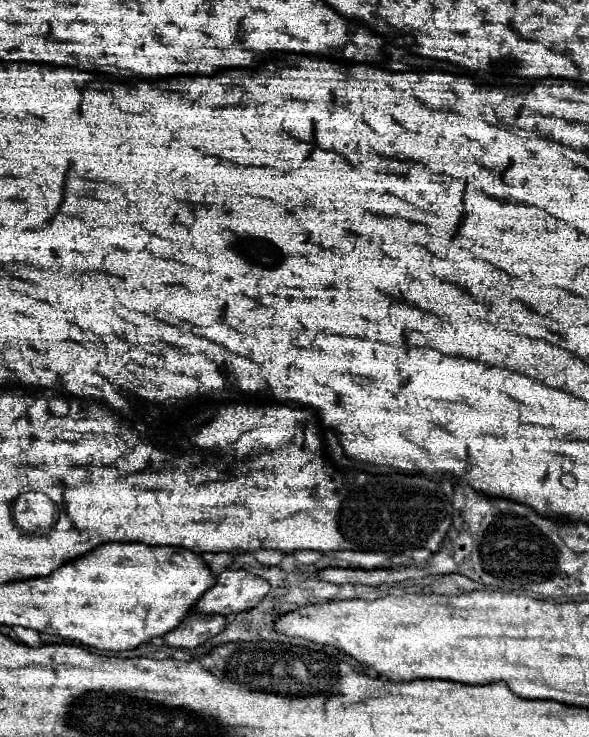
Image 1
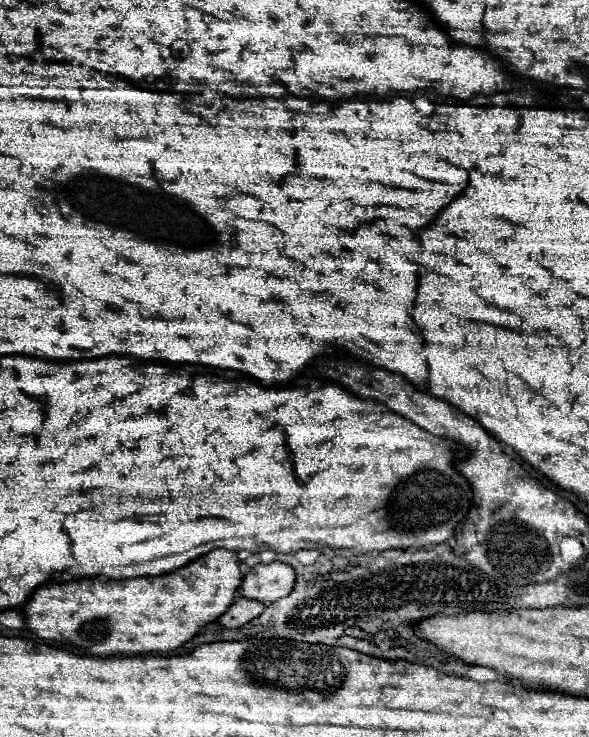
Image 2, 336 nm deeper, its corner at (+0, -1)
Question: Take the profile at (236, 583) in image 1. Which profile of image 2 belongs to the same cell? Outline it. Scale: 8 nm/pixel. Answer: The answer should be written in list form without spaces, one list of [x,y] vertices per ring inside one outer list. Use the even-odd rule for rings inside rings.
[[[284,562],[256,564],[242,580],[238,594],[242,598],[252,598],[262,604],[272,604],[282,596],[288,596],[294,586],[294,570]]]

